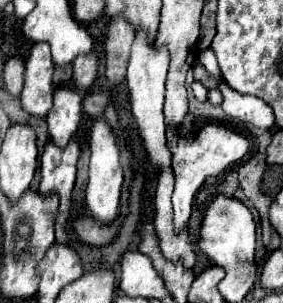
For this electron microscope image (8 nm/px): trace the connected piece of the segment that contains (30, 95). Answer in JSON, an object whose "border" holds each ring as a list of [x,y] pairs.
{"border":[[[47,43],[31,47],[25,71],[25,85],[19,95],[29,115],[45,117],[53,105],[53,61]]]}

